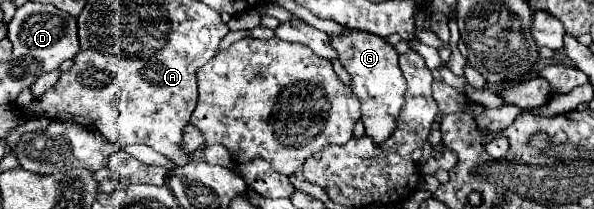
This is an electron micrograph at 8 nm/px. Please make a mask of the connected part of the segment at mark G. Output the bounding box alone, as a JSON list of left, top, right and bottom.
[331,31,405,143]

